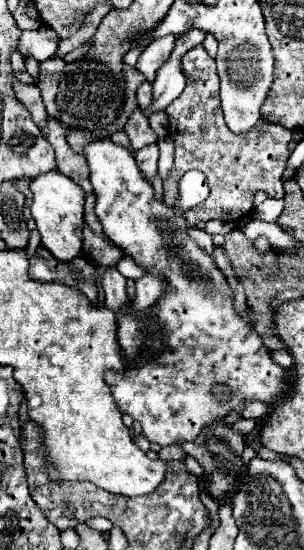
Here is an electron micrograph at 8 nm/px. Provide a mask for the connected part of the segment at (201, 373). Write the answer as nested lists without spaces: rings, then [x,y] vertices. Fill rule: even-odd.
[[[100,139],[86,145],[84,155],[90,165],[90,181],[96,195],[96,215],[106,237],[116,247],[120,247],[124,255],[132,257],[142,269],[146,269],[146,273],[166,279],[164,293],[152,305],[152,317],[156,317],[156,323],[160,325],[162,343],[166,347],[164,353],[160,357],[154,357],[152,361],[138,359],[136,365],[126,365],[122,373],[104,373],[106,385],[110,387],[118,409],[122,409],[122,413],[130,415],[142,425],[144,437],[150,443],[158,443],[160,447],[164,447],[172,443],[194,441],[206,425],[226,417],[230,411],[240,411],[250,401],[262,401],[268,405],[274,403],[288,389],[286,369],[270,357],[270,351],[264,347],[260,335],[248,325],[248,319],[238,315],[238,311],[234,309],[234,293],[226,281],[226,275],[216,267],[214,259],[204,253],[188,235],[190,227],[186,225],[184,213],[200,205],[210,193],[204,173],[188,171],[188,175],[182,175],[180,199],[170,207],[164,201],[154,199],[152,183],[140,173],[134,155],[128,149],[112,143],[110,139]],[[216,383],[224,383],[234,391],[232,399],[226,405],[220,405],[212,395],[212,385]]]

